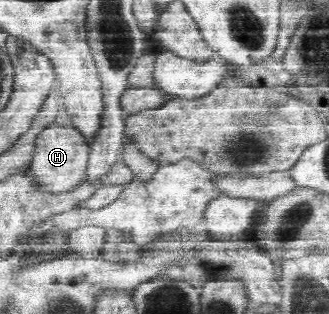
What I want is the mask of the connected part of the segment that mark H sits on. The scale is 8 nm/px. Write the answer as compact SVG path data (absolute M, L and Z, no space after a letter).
M60 119L53 122L35 137L34 146L30 170L37 176L38 181L51 187L52 191L69 191L86 175L90 157L89 139L72 124Z

